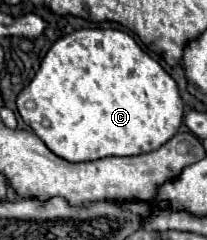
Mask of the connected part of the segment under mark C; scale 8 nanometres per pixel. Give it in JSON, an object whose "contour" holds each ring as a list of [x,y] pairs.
{"contour":[[[80,29],[80,31],[74,31],[62,39],[58,39],[50,51],[46,53],[42,65],[40,65],[40,71],[36,71],[34,79],[30,81],[30,85],[26,85],[18,99],[16,99],[16,105],[18,105],[18,111],[20,111],[20,117],[22,121],[34,131],[36,137],[40,137],[44,141],[44,145],[58,157],[70,161],[70,163],[82,163],[82,161],[96,161],[96,159],[102,159],[102,157],[130,157],[130,155],[142,155],[142,153],[150,153],[158,147],[162,147],[168,139],[172,139],[182,123],[182,113],[184,113],[184,105],[182,105],[182,99],[180,99],[180,93],[178,93],[178,85],[176,81],[160,67],[158,61],[154,61],[150,55],[146,55],[138,43],[124,31],[120,29]]]}

